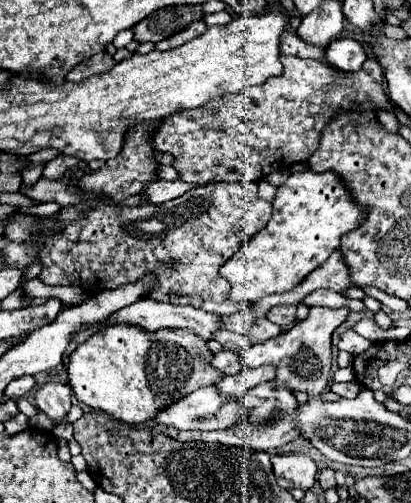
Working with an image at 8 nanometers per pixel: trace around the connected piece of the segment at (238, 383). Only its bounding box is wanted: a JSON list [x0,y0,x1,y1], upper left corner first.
[220,365,276,397]

